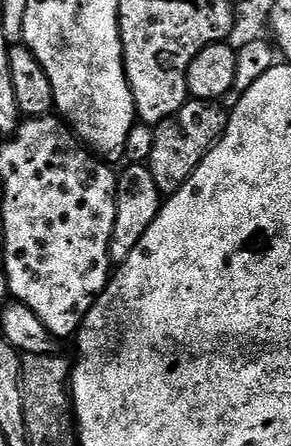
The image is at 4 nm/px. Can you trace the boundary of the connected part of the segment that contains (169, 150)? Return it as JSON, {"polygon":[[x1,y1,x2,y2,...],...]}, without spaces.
{"polygon":[[193,99,178,109,166,121,155,124,154,149,146,166,154,173,154,185,158,185,161,196,167,197,178,193,182,185,198,169,198,165,208,156,208,150,219,143,228,124,229,112,219,102,211,99]]}

